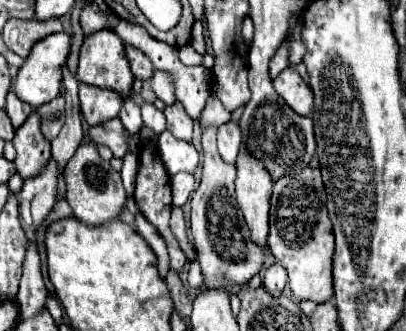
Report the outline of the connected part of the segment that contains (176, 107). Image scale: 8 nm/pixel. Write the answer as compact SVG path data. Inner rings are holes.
M174 103L170 107L164 109L166 115L166 129L182 141L190 141L192 139L192 119L186 115L184 107L180 103Z

